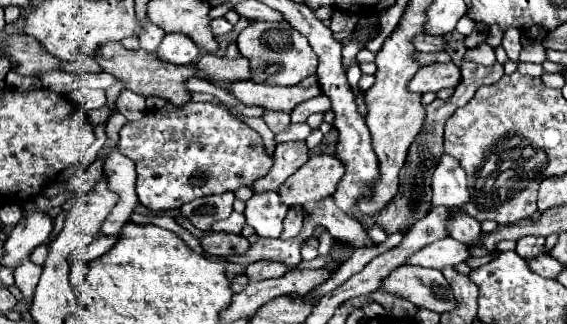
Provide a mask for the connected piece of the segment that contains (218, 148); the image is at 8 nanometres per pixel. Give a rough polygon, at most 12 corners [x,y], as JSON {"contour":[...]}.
{"contour":[[212,103],[120,129],[150,211],[252,185],[274,163]]}

